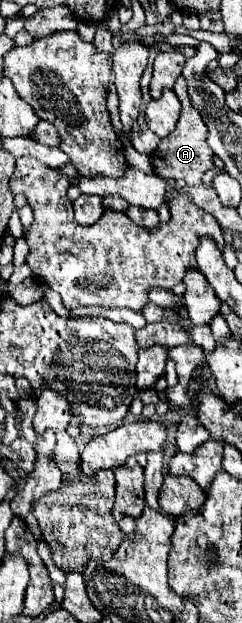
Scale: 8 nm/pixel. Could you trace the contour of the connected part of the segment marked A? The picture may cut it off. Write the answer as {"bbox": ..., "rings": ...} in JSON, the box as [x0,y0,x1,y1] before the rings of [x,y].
{"bbox":[151,77,215,185],"rings":[[[179,77],[175,81],[173,91],[179,97],[183,109],[181,109],[181,117],[179,117],[179,123],[177,123],[177,129],[169,137],[165,137],[165,139],[159,141],[157,149],[151,155],[153,171],[155,171],[155,175],[159,175],[163,179],[185,179],[187,185],[199,185],[201,183],[201,177],[205,175],[205,171],[209,171],[209,169],[215,167],[213,165],[213,151],[207,145],[209,129],[203,123],[201,113],[191,105],[185,77]]]}

